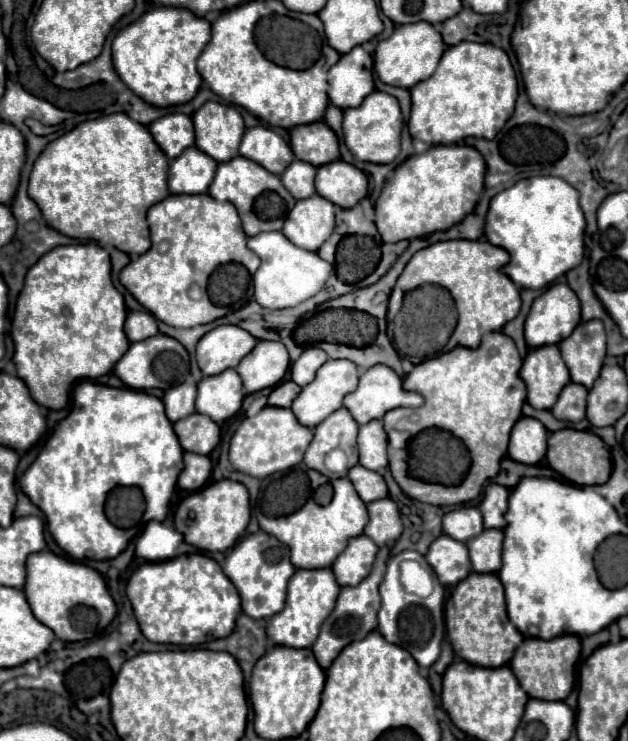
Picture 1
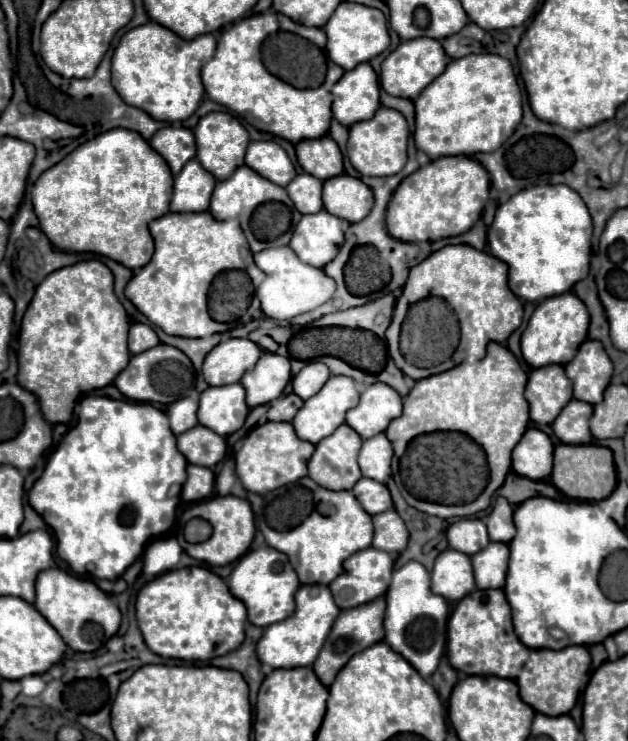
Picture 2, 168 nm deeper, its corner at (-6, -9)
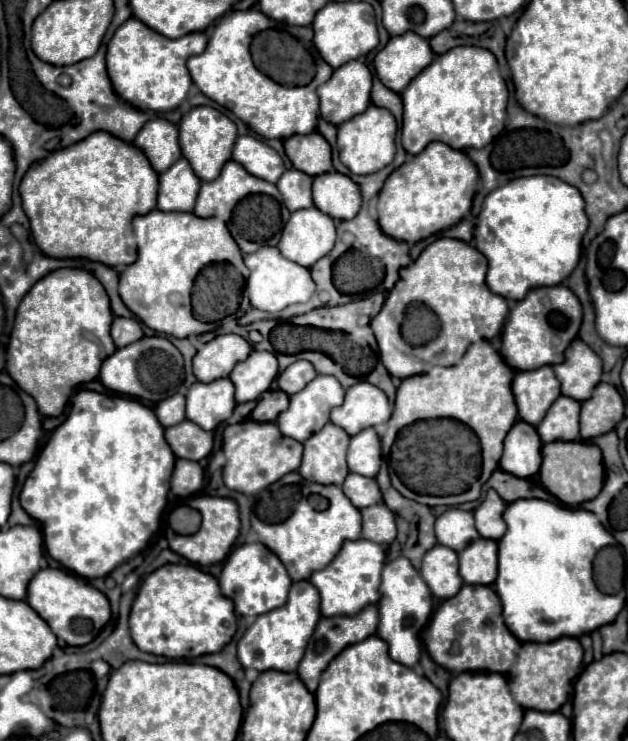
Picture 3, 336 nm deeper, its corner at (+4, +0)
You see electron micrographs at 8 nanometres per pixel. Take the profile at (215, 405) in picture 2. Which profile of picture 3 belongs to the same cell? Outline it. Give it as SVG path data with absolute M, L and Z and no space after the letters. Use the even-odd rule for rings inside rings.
M217 379L213 383L197 381L187 393L187 419L197 421L205 431L213 431L231 417L235 405L233 383L229 379Z

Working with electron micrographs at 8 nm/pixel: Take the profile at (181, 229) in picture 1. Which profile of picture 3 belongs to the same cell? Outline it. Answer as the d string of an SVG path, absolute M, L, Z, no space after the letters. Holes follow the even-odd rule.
M151 211L133 219L137 237L137 261L119 275L119 295L127 309L137 315L149 329L167 333L177 339L215 331L218 323L195 319L191 307L191 291L200 270L212 263L231 263L241 269L243 255L237 249L225 221L217 217L201 219L193 213Z

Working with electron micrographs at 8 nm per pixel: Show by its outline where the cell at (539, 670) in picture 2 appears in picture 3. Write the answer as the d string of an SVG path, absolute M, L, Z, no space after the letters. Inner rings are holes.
M561 637L549 643L523 643L513 669L507 673L513 699L523 709L537 709L547 713L559 711L567 697L573 693L573 685L581 673L581 663L583 647L573 637Z

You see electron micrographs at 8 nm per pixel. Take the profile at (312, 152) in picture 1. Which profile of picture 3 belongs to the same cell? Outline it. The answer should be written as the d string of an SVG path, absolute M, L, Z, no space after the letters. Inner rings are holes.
M319 133L293 135L283 141L285 153L295 169L317 177L331 171L331 147Z

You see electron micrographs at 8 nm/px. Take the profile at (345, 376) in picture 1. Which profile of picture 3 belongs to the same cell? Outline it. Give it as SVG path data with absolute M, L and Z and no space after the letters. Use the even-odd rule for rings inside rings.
M317 375L303 391L295 393L291 397L291 403L289 403L289 409L283 411L279 417L277 417L277 427L281 429L281 433L285 437L293 437L295 441L305 441L309 439L313 433L317 433L319 429L325 427L325 423L329 423L329 411L337 405L341 405L345 397L345 389L341 387L341 383L331 377L331 375Z

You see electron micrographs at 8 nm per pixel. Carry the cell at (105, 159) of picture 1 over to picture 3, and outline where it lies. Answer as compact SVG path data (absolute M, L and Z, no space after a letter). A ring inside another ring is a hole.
M97 131L85 141L55 151L35 163L19 185L23 209L31 221L31 233L37 247L47 257L57 259L91 259L107 267L127 267L137 259L137 245L131 231L131 219L157 207L157 173L147 157L133 143L125 143L109 133Z

